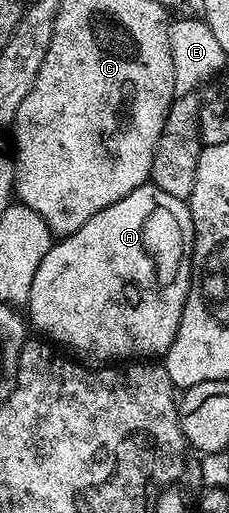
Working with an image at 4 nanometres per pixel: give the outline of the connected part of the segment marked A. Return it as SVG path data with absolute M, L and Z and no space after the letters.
M151 183L143 184L135 191L131 191L131 195L119 199L119 203L111 203L111 207L103 207L103 211L99 211L99 215L91 215L91 219L87 219L87 223L83 223L83 227L79 227L79 231L60 238L49 248L47 255L43 255L43 263L39 263L39 271L35 271L35 279L31 279L31 295L27 302L28 320L31 322L32 328L34 325L42 333L38 333L42 338L48 339L58 346L66 345L67 348L74 349L78 353L74 353L78 358L89 363L125 363L130 359L164 358L165 352L169 350L179 331L179 319L183 315L183 307L189 294L192 244L193 220L188 204L180 197L167 195L167 191L159 191L159 187L155 187Z

